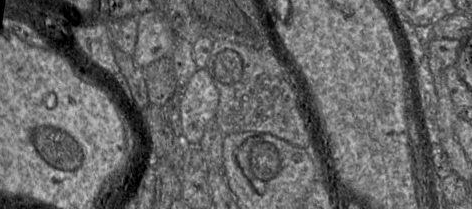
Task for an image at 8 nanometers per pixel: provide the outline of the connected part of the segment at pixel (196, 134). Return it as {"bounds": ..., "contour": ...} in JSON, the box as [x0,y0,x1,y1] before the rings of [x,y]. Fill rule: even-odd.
{"bounds":[181,69,219,146],"contour":[[[197,69],[181,89],[182,135],[189,145],[198,146],[208,125],[214,123],[219,93],[207,69]]]}

